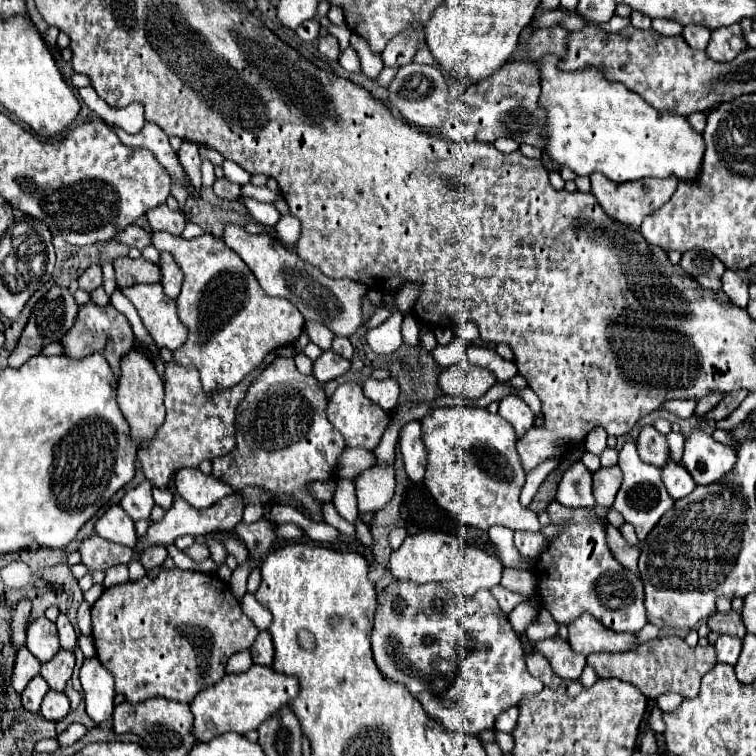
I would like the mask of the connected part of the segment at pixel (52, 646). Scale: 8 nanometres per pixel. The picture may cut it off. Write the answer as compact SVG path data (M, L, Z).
M47 617L31 621L27 627L27 649L37 655L41 663L51 661L53 655L57 655L57 651L61 649L55 623Z

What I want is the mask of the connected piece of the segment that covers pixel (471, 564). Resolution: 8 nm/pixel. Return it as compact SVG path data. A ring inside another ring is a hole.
M467 547L463 551L463 573L457 579L457 593L471 597L479 589L495 587L503 577L503 563L481 549Z

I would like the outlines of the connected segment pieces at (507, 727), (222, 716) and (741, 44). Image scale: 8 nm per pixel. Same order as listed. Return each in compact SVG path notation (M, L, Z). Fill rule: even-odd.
M511 707L509 711L501 713L497 719L497 731L505 731L505 733L513 733L517 727L517 719L519 719L519 709Z
M253 665L247 673L227 673L217 687L201 691L201 695L197 695L189 705L195 715L193 733L197 733L199 741L211 741L215 735L223 735L227 731L245 735L247 731L255 731L263 721L275 717L283 707L289 707L299 691L301 687L297 677L277 673L271 667Z
M729 25L729 27L719 27L717 31L713 31L705 53L719 63L729 63L733 57L737 57L745 49L747 49L747 43L741 35L741 27Z

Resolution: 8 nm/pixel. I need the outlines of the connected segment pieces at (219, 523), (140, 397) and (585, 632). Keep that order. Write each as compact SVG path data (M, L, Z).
M173 493L171 509L165 513L165 517L159 523L149 525L147 535L139 537L137 547L145 549L149 545L171 545L177 537L187 535L187 533L197 537L197 535L209 535L209 533L219 533L219 531L233 531L233 527L243 521L243 509L245 509L245 505L241 503L241 497L237 493L221 499L219 503L213 503L207 509L197 509L197 507L185 503L185 499L179 493Z
M141 347L133 349L123 361L121 361L121 379L117 385L117 403L131 427L131 437L141 445L143 441L149 441L157 435L157 429L161 427L165 419L165 405L163 405L163 383L155 371L155 365L149 361L145 351Z
M581 615L569 627L569 645L581 655L589 653L623 653L637 647L637 635L615 633L603 623L597 623L591 615Z

